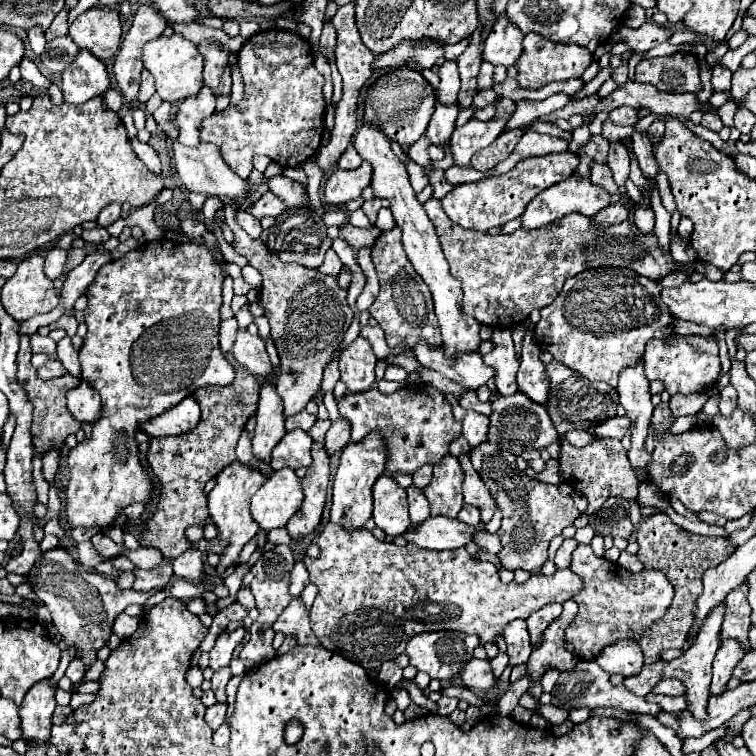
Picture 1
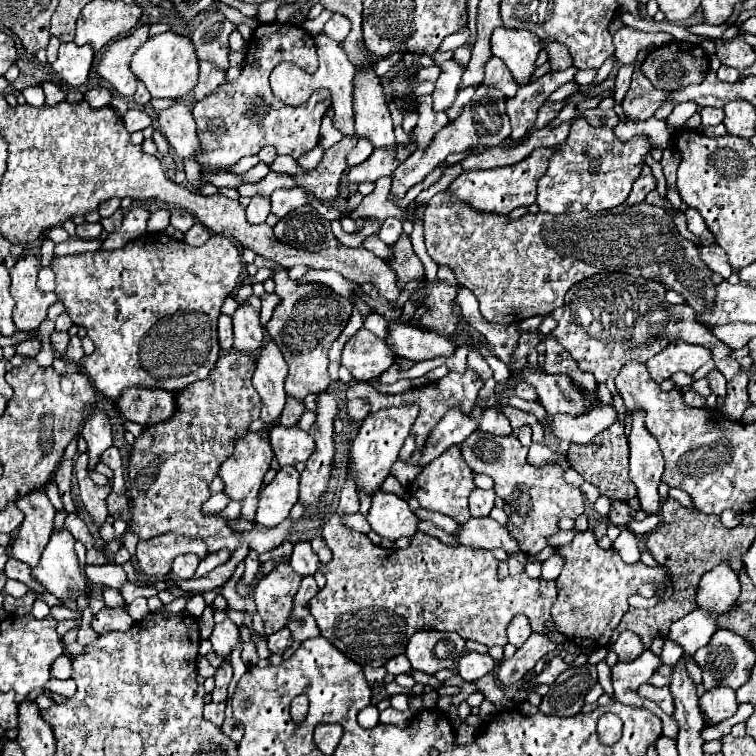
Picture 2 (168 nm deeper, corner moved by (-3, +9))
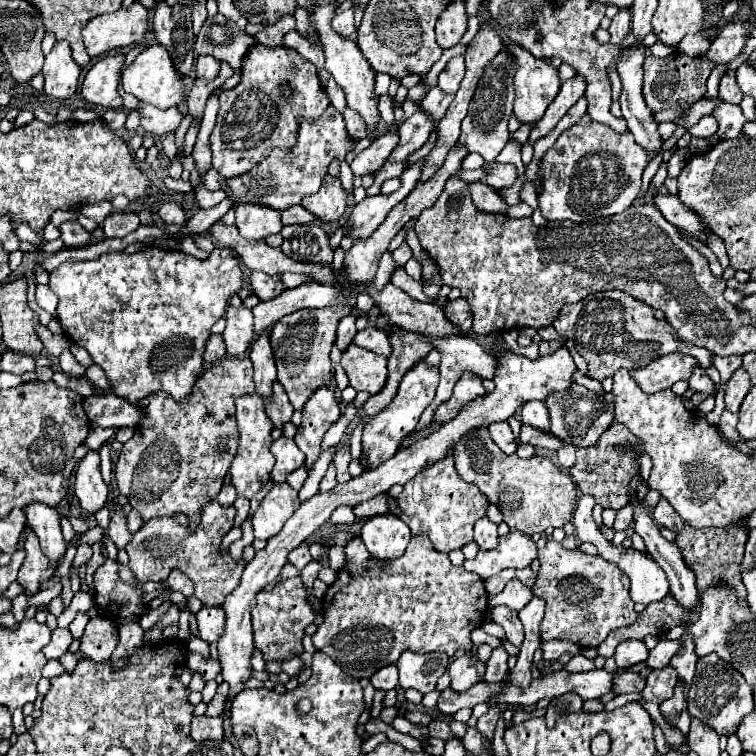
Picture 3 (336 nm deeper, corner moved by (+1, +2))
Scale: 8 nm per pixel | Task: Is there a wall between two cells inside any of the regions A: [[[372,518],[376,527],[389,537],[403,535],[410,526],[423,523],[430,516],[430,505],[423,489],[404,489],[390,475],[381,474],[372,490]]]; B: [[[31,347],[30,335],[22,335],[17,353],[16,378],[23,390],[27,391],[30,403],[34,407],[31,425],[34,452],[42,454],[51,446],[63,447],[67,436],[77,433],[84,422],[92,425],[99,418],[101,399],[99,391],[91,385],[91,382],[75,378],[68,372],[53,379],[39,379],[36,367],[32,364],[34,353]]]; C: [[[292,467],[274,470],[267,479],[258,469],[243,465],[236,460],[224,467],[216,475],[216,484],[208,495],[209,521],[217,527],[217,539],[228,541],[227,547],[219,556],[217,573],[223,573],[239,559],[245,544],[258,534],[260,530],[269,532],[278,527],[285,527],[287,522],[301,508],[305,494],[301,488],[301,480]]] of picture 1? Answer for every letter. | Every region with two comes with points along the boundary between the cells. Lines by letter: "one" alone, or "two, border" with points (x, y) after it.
A: two, border (406, 489), (407, 511), (412, 525)
B: two, border (80, 378), (79, 382), (65, 394), (65, 404), (70, 414), (81, 424)
C: two, border (266, 479), (252, 495), (249, 504), (252, 519), (260, 529)

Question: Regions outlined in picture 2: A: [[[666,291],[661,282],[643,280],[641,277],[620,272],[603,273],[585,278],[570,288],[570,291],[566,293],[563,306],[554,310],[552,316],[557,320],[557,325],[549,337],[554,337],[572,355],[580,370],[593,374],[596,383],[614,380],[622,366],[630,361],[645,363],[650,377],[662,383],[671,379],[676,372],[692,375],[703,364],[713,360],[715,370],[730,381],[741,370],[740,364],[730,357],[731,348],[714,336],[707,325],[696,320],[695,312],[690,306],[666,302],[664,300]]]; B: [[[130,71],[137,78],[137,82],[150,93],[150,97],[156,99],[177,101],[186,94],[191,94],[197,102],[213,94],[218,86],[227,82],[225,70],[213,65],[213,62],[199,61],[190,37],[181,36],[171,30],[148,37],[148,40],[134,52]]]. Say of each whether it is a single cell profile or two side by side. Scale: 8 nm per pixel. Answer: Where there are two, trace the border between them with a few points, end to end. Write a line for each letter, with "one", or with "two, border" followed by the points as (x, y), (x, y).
A: two, border (711, 359), (711, 352), (705, 346), (677, 339), (644, 362)
B: two, border (199, 61), (197, 81), (191, 94)

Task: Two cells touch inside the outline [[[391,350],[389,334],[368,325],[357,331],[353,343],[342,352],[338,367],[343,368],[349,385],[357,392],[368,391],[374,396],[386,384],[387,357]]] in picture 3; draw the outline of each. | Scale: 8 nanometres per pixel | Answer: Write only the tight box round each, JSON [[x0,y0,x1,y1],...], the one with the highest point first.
[[353,325,392,358],[338,344,387,396]]

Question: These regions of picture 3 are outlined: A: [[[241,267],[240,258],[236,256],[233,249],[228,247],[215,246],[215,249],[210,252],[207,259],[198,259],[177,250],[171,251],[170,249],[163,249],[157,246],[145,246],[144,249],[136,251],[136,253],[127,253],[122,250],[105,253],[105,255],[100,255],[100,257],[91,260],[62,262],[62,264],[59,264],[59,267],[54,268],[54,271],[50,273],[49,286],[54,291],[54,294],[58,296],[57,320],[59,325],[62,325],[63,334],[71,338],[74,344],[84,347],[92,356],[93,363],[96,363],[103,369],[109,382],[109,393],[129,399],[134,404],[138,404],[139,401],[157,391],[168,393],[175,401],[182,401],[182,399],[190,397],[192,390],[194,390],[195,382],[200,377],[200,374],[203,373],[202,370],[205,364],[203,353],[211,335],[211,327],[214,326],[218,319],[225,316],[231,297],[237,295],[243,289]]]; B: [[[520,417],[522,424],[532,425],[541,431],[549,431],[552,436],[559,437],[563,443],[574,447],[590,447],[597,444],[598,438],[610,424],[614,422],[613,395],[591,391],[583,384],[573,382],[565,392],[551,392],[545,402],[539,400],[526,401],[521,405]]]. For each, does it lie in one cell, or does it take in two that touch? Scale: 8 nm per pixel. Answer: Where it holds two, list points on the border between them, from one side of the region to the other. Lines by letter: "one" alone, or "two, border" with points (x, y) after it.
A: one
B: two, border (545, 402), (548, 412), (549, 430)

